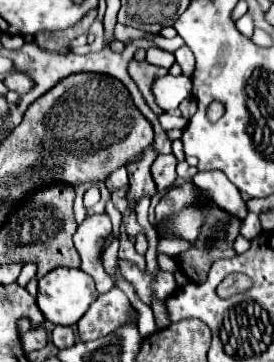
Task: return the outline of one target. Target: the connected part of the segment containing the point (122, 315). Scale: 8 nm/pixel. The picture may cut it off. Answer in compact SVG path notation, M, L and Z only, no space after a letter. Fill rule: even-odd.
M113 287L109 293L95 299L89 311L79 319L77 331L81 341L91 341L109 335L127 323L137 325L137 321L137 309L131 305L131 301L121 289Z

